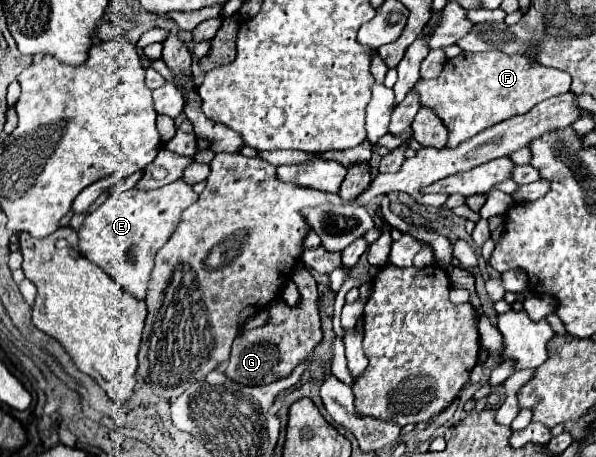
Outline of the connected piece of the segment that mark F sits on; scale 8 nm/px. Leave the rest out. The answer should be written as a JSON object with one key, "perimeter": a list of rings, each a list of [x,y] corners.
{"perimeter":[[[499,50],[467,54],[445,62],[443,72],[433,80],[419,80],[415,90],[421,96],[421,104],[431,106],[449,130],[447,148],[459,146],[459,142],[475,136],[477,132],[503,122],[511,116],[525,114],[535,104],[567,94],[571,76],[563,70],[547,68],[539,62],[531,62],[527,56],[507,56]]]}

